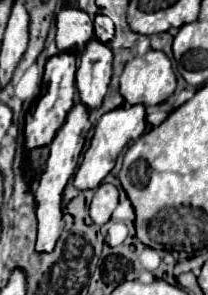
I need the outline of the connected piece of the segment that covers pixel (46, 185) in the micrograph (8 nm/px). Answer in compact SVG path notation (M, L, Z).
M76 103L70 113L66 115L66 121L64 125L58 129L56 137L52 139L50 143L50 155L46 159L46 165L44 165L44 171L36 183L36 189L34 189L34 195L36 195L36 215L38 215L38 241L36 241L36 251L44 253L44 251L52 251L56 241L58 241L58 235L62 231L62 191L68 183L68 179L72 177L74 169L76 169L76 163L78 163L78 157L82 153L82 147L84 147L84 141L86 141L86 135L90 131L92 123L88 119L88 107L84 103Z

